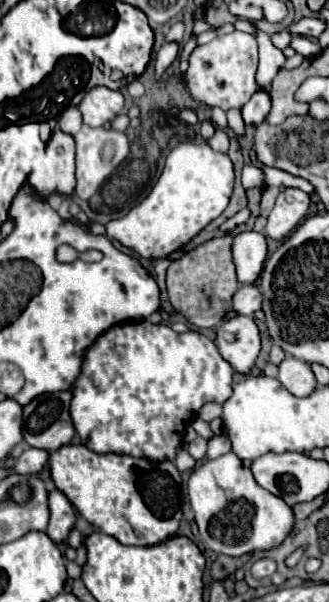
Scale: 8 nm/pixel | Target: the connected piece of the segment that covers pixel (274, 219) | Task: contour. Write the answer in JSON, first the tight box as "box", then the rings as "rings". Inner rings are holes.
{"box":[265,188,309,240],"rings":[[[285,188],[277,196],[275,208],[267,216],[265,234],[273,240],[283,240],[305,218],[309,204],[309,194],[297,188]]]}

